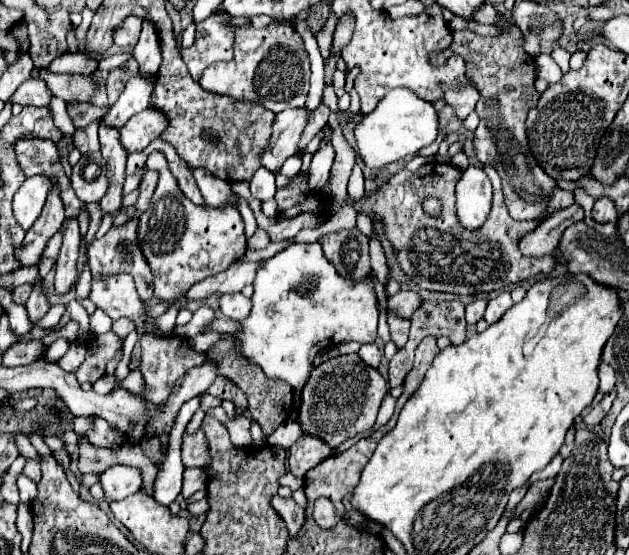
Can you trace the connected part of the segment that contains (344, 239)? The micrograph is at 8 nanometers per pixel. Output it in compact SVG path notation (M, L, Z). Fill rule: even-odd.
M340 231L324 235L318 241L324 249L328 261L336 267L342 277L360 283L370 273L370 255L368 255L368 239L358 231Z

